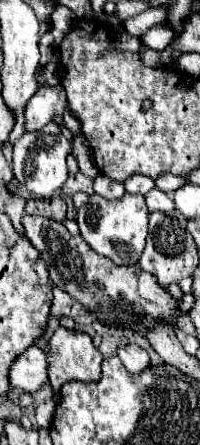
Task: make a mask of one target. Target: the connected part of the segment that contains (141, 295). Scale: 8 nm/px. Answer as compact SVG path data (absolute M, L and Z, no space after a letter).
M27 214L21 222L25 236L39 250L53 284L73 296L89 312L97 314L97 320L109 330L119 328L123 332L145 336L145 326L153 326L157 318L173 326L173 318L181 314L179 298L171 296L165 286L161 286L139 266L117 266L115 262L109 262L109 258L93 252L93 248L83 238L71 236L61 222Z

